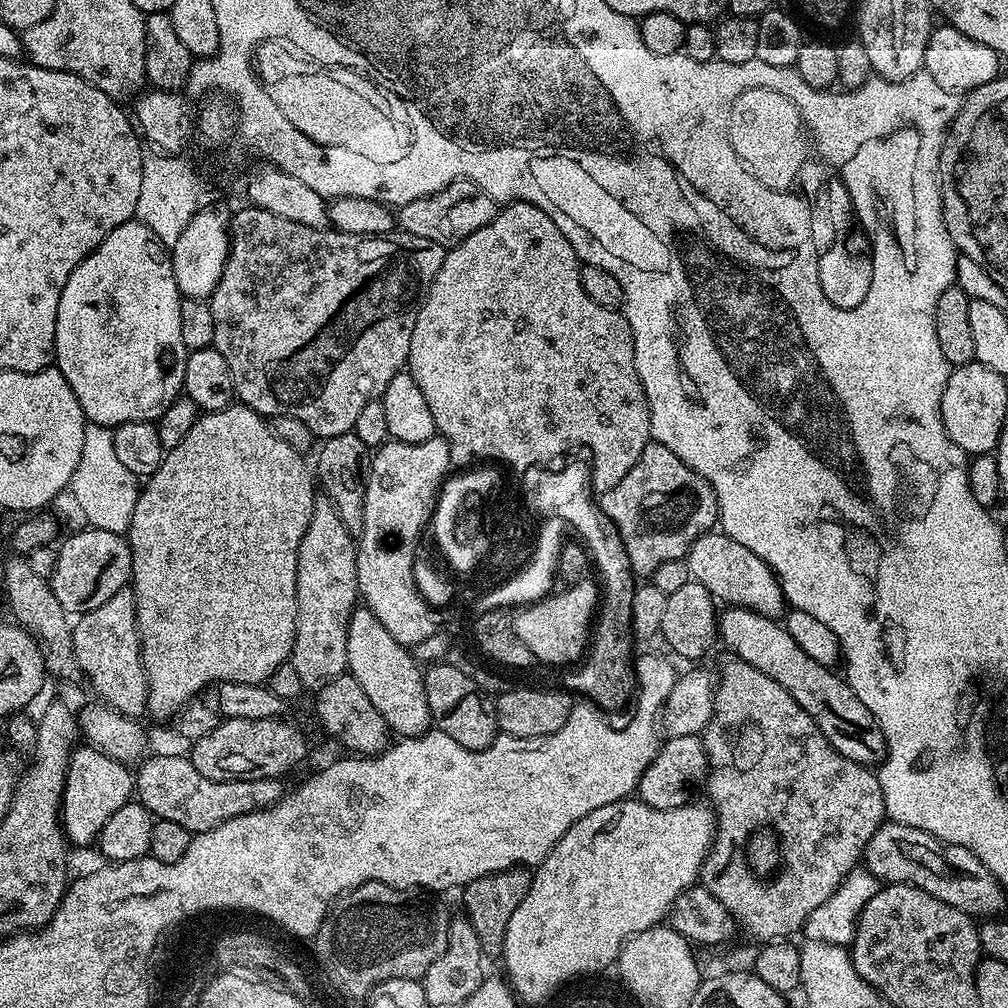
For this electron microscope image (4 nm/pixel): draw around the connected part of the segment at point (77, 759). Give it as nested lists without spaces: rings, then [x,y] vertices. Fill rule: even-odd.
[[[77,746],[72,750],[68,773],[64,779],[62,801],[62,827],[73,845],[95,845],[100,839],[102,826],[134,796],[134,772],[129,765],[91,746]],[[84,747],[84,748],[83,748]],[[76,843],[76,844],[75,844]]]

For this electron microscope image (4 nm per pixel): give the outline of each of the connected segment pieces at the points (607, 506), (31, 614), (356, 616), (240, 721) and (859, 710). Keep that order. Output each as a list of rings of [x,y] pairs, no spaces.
[[[649,442],[645,446],[638,462],[630,466],[630,474],[626,474],[626,478],[622,478],[618,486],[610,486],[610,490],[599,493],[598,503],[606,518],[610,518],[614,526],[618,526],[618,534],[622,534],[622,546],[626,546],[626,554],[630,554],[632,571],[640,578],[651,577],[652,572],[662,566],[662,562],[685,559],[695,540],[702,538],[702,534],[713,531],[720,519],[718,498],[710,482],[706,482],[702,474],[686,466],[686,462],[678,458],[678,454],[670,454],[666,446],[655,442]]]
[[[13,555],[4,564],[4,592],[8,595],[11,619],[36,637],[44,655],[44,666],[49,677],[69,680],[76,684],[82,680],[82,673],[72,649],[73,621],[69,613],[62,610],[58,598],[54,598],[51,583],[42,574],[34,574],[30,562],[23,555]]]
[[[357,606],[352,609],[346,634],[346,650],[347,671],[358,682],[358,686],[366,690],[366,698],[374,702],[374,710],[382,714],[389,729],[397,737],[420,736],[433,727],[421,665],[405,645],[394,642],[393,636],[383,628],[382,622],[378,622],[378,618],[374,618],[374,614],[368,608]]]
[[[250,718],[221,719],[217,728],[210,730],[202,738],[191,745],[190,759],[198,774],[206,774],[211,780],[257,780],[258,778],[284,778],[287,772],[292,772],[304,760],[308,752],[308,744],[304,736],[292,724],[287,724],[284,718],[275,720],[251,720]]]
[[[725,607],[718,616],[718,636],[729,648],[731,655],[738,660],[745,660],[750,666],[762,670],[782,690],[786,690],[814,718],[814,722],[822,730],[822,734],[850,762],[858,762],[865,766],[879,765],[888,752],[886,738],[870,710],[862,706],[862,701],[854,690],[850,690],[843,675],[837,674],[833,669],[822,666],[790,638],[779,619],[763,616],[754,610],[745,608]]]

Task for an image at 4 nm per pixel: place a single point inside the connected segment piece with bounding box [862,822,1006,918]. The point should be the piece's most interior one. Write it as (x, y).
(898, 854)

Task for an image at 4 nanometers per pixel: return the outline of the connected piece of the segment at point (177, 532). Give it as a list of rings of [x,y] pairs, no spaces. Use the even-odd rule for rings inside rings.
[[[233,402],[217,412],[205,412],[194,422],[190,434],[178,442],[178,446],[167,449],[162,466],[139,489],[137,505],[134,506],[126,539],[132,551],[132,579],[130,587],[136,595],[136,617],[140,631],[140,653],[148,675],[148,712],[160,720],[171,721],[194,697],[205,691],[207,684],[221,682],[239,684],[264,684],[278,670],[278,666],[289,663],[292,647],[296,641],[296,583],[298,582],[298,546],[310,526],[312,512],[318,499],[314,487],[314,476],[304,465],[305,457],[286,446],[282,438],[272,432],[272,425],[253,408]]]

